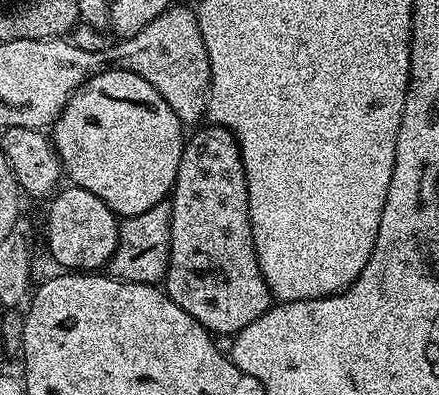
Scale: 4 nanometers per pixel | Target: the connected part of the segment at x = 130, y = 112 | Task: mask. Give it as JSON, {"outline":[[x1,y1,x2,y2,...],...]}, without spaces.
{"outline":[[119,68,94,74,75,90,56,121,56,147,65,177,100,196,115,216,131,218,167,201,180,168,180,123,152,84]]}

